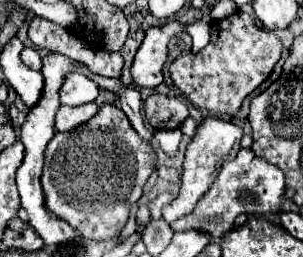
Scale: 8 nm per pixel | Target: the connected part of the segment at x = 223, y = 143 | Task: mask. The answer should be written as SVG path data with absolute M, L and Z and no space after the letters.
M206 117L202 119L202 123L196 127L196 133L192 137L192 141L186 145L186 153L184 153L184 171L182 171L182 189L180 195L170 203L162 207L162 219L164 221L176 221L178 217L190 213L194 209L194 205L200 201L200 197L210 189L214 177L220 173L220 167L234 159L238 149L240 149L240 139L242 139L242 127L226 121L226 119L218 119L218 117Z

